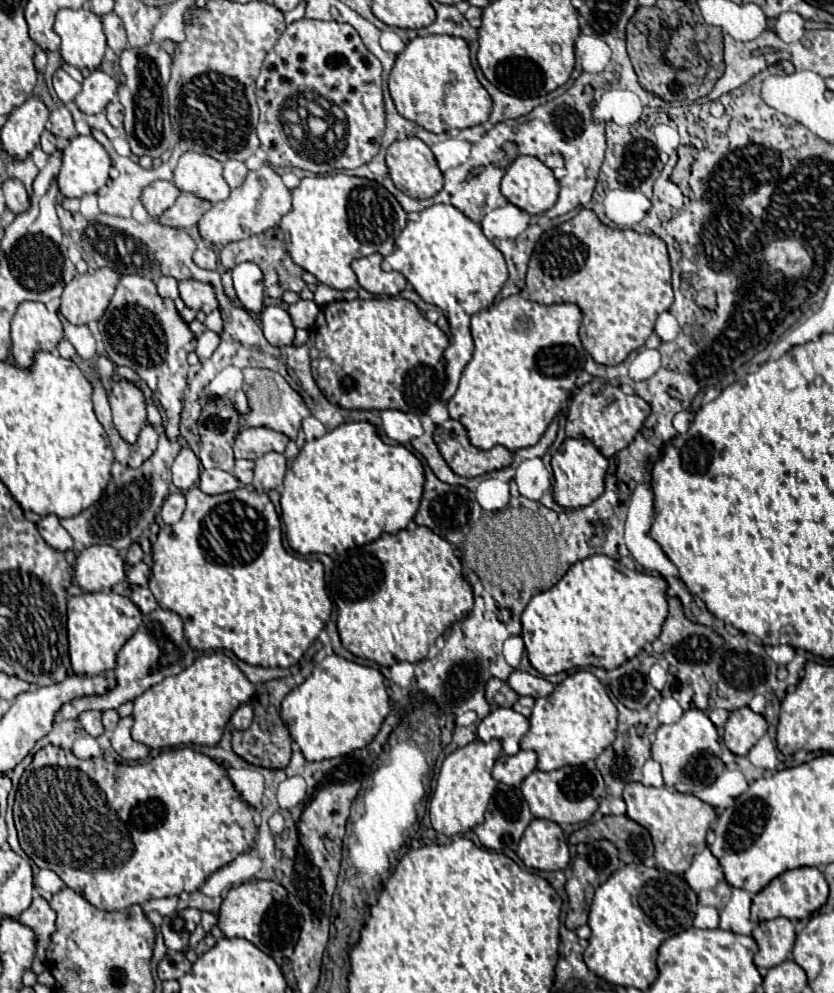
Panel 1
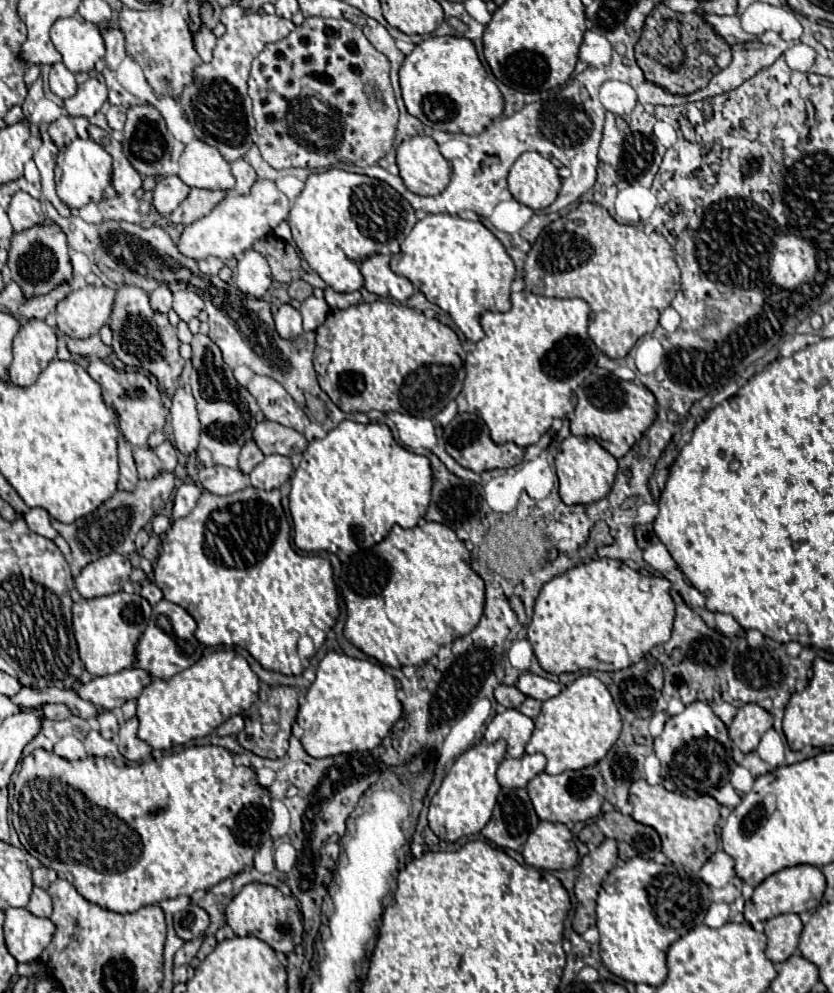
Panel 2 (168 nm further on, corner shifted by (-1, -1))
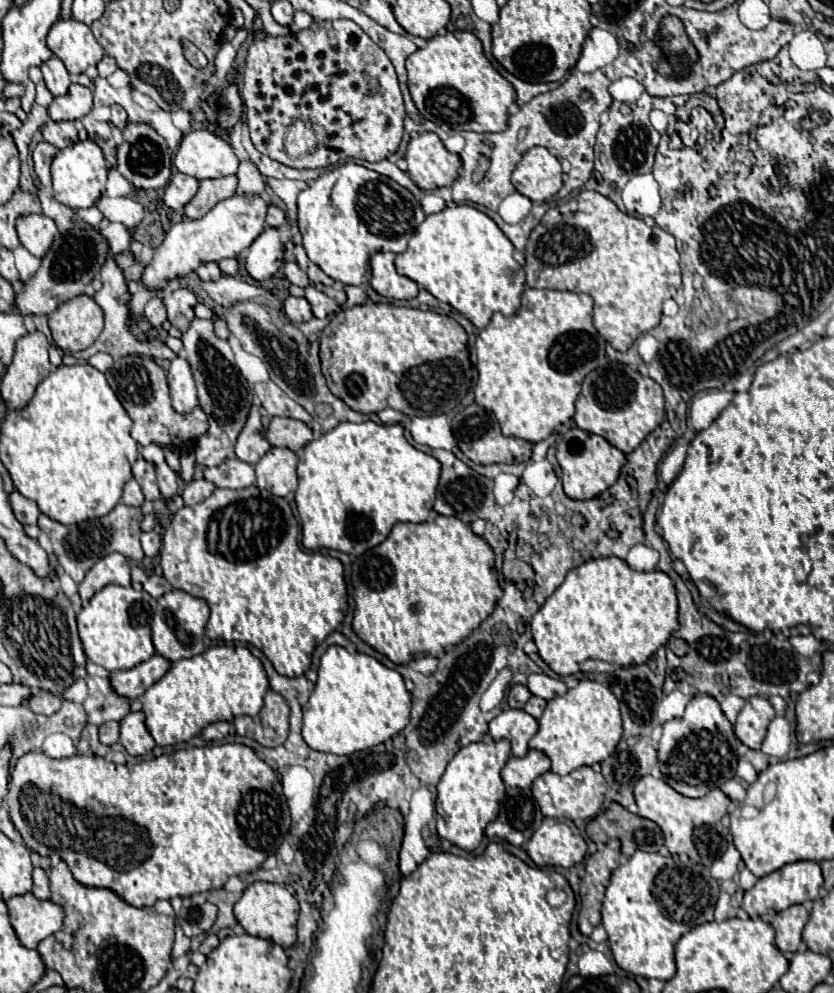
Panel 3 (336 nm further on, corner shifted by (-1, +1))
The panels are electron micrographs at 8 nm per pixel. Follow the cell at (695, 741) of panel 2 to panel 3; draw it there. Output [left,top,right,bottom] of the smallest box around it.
[657,697,737,797]

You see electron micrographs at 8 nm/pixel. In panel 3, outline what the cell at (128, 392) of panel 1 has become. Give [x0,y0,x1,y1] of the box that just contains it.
[105,355,209,449]

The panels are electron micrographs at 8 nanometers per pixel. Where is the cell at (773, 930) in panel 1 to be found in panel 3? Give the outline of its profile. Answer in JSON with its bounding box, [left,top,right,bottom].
[773,905,809,953]

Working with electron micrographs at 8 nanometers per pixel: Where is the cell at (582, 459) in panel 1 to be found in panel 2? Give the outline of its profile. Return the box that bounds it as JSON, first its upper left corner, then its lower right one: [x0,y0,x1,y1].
[555,435,617,505]

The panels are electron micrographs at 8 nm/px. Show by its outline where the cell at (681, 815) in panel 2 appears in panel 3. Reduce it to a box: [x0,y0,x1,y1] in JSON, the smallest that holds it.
[633,775,731,867]

